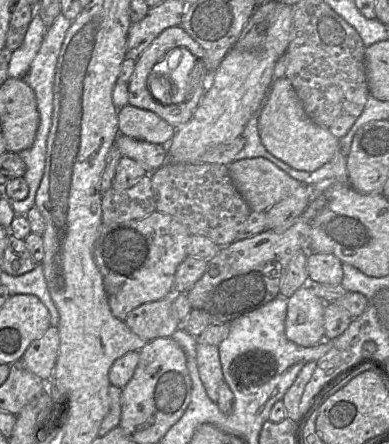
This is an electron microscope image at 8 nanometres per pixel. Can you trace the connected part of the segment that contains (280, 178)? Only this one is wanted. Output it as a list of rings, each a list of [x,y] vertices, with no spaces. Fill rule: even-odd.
[[[262,157],[233,161],[228,169],[234,186],[255,212],[266,212],[305,185]]]

